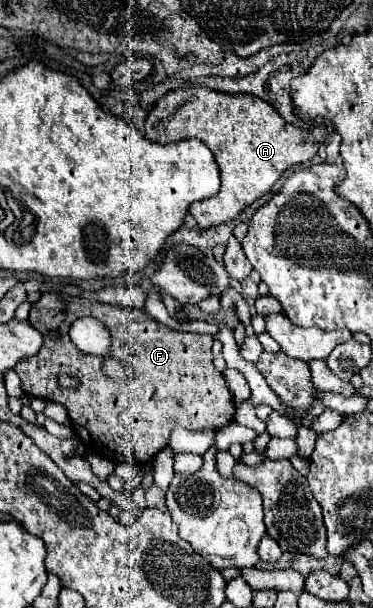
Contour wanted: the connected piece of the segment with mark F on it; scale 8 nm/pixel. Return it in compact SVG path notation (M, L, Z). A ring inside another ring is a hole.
M56 292L42 294L40 300L32 304L28 322L44 336L44 346L36 356L16 364L22 390L30 398L36 396L66 406L74 432L92 454L106 456L116 464L148 464L168 444L168 434L174 428L182 426L186 430L218 430L234 418L236 408L232 394L224 376L212 364L210 336L176 334L168 326L152 320L144 310L136 308L134 312ZM82 316L100 320L108 328L112 338L112 356L120 362L130 362L134 368L132 380L112 380L104 372L104 356L84 354L74 346L68 330L72 322ZM46 332L58 332L58 336L54 338ZM132 352L136 354L136 360L128 358ZM60 374L76 376L82 384L74 390L64 390L56 382Z

